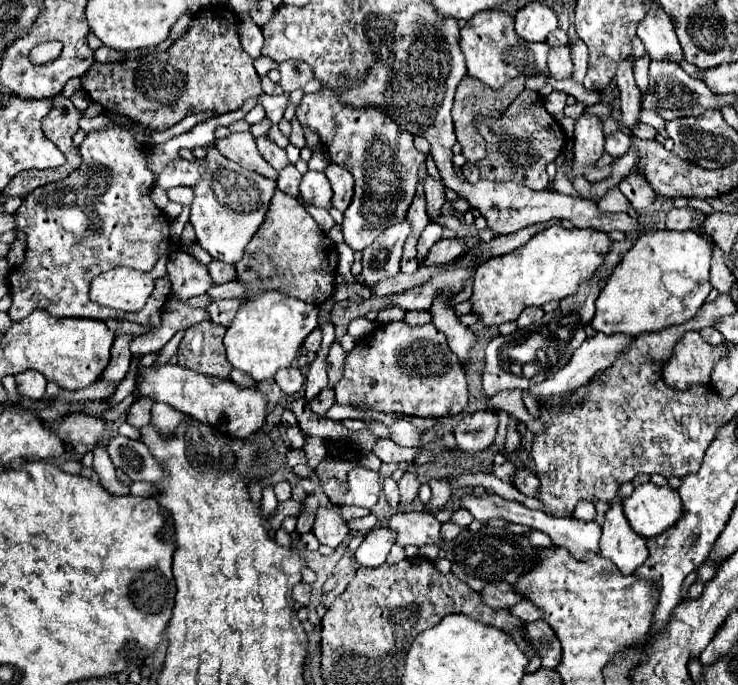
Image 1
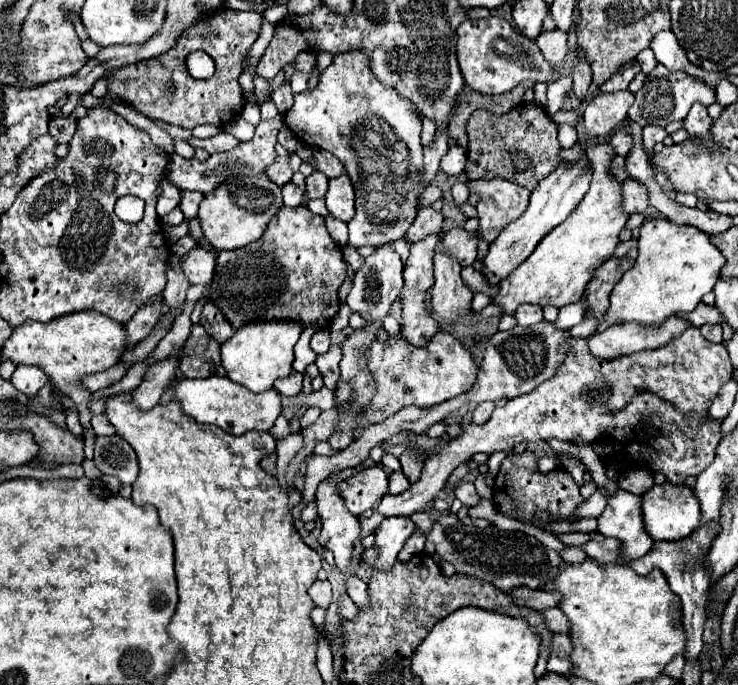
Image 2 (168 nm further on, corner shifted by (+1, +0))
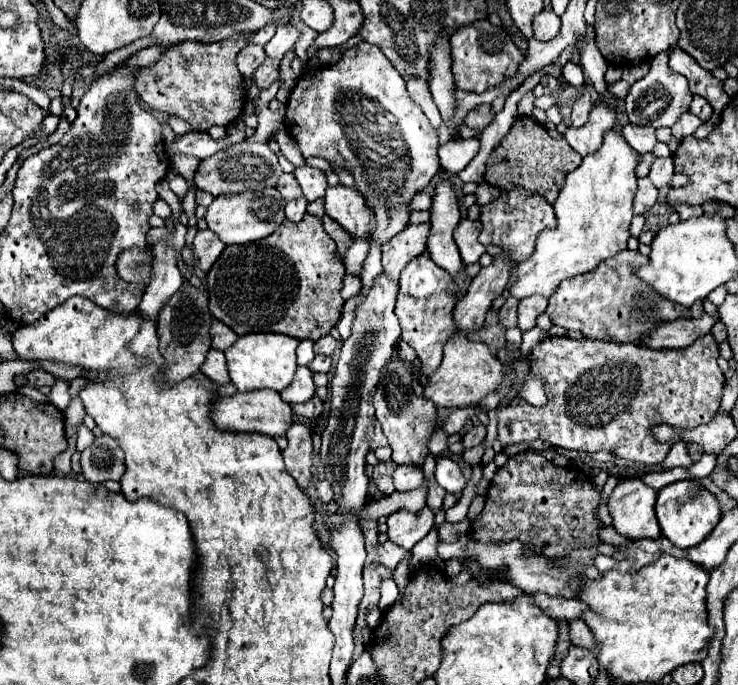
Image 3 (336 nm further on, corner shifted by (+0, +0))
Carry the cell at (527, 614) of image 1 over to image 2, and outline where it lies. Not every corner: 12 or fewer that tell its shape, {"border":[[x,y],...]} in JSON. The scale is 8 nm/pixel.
{"border":[[560,608],[542,612],[552,632],[570,634],[570,622]]}

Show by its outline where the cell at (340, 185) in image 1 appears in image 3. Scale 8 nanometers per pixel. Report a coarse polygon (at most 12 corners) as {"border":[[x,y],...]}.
{"border":[[343,184],[327,188],[325,214],[353,238],[375,228],[363,196]]}

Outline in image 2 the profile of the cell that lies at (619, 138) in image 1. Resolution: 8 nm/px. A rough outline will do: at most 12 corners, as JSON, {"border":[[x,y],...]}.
{"border":[[618,128],[610,138],[616,154],[628,156],[634,148],[630,128]]}

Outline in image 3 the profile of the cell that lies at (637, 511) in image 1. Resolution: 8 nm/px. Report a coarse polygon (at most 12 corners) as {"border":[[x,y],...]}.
{"border":[[681,480],[657,492],[655,514],[677,548],[697,546],[721,516],[717,498]]}

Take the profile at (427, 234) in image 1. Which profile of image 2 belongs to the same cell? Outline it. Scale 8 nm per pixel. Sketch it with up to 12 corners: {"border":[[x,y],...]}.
{"border":[[432,234],[410,248],[404,264],[402,336],[426,346],[438,332],[426,312],[434,284]]}

